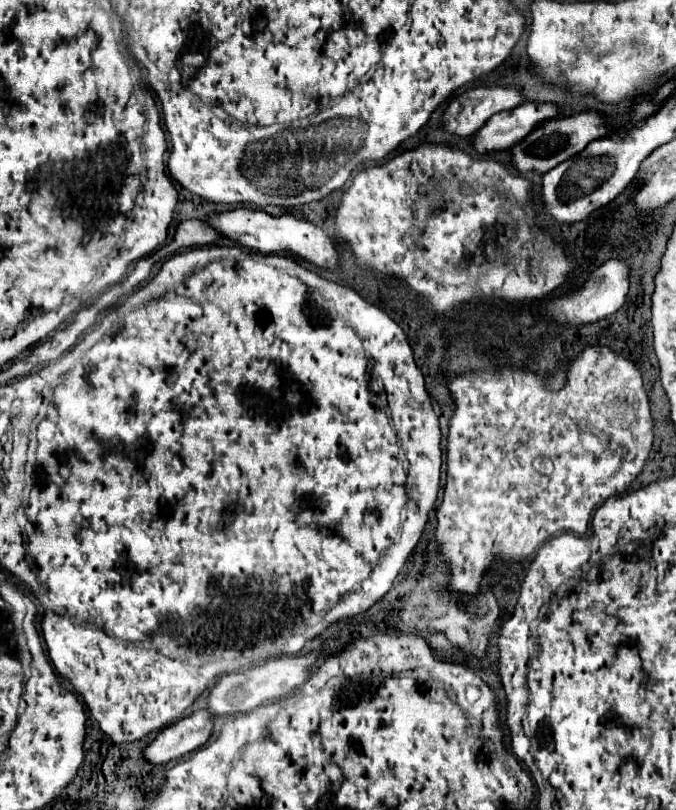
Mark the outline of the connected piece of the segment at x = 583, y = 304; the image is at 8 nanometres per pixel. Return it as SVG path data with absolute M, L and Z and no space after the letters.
M610 259L606 261L602 267L598 267L590 279L586 281L586 285L562 299L556 299L548 305L548 313L554 315L554 319L558 323L592 323L598 319L604 319L612 313L616 313L628 295L628 277L630 277L630 265L626 265L626 261L622 259Z

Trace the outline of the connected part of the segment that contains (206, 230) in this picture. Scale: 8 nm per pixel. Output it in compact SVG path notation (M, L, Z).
M188 219L188 221L182 221L182 223L176 227L172 241L168 241L168 243L162 245L160 249L156 249L150 257L146 257L144 263L148 263L148 265L150 265L150 271L152 271L152 267L154 267L156 263L168 259L168 257L174 255L176 251L212 245L216 239L218 239L218 233L216 233L212 227L208 227L204 221L200 221L200 219Z

